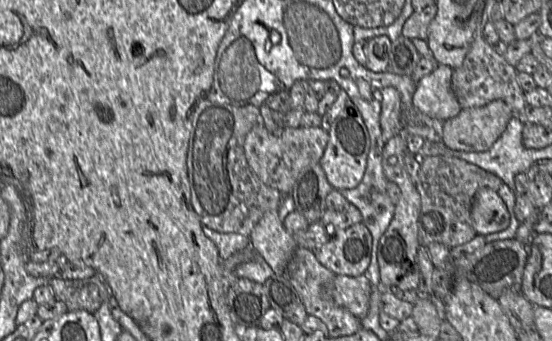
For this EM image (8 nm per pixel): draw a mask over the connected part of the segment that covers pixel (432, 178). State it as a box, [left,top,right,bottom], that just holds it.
[416,155,507,248]

